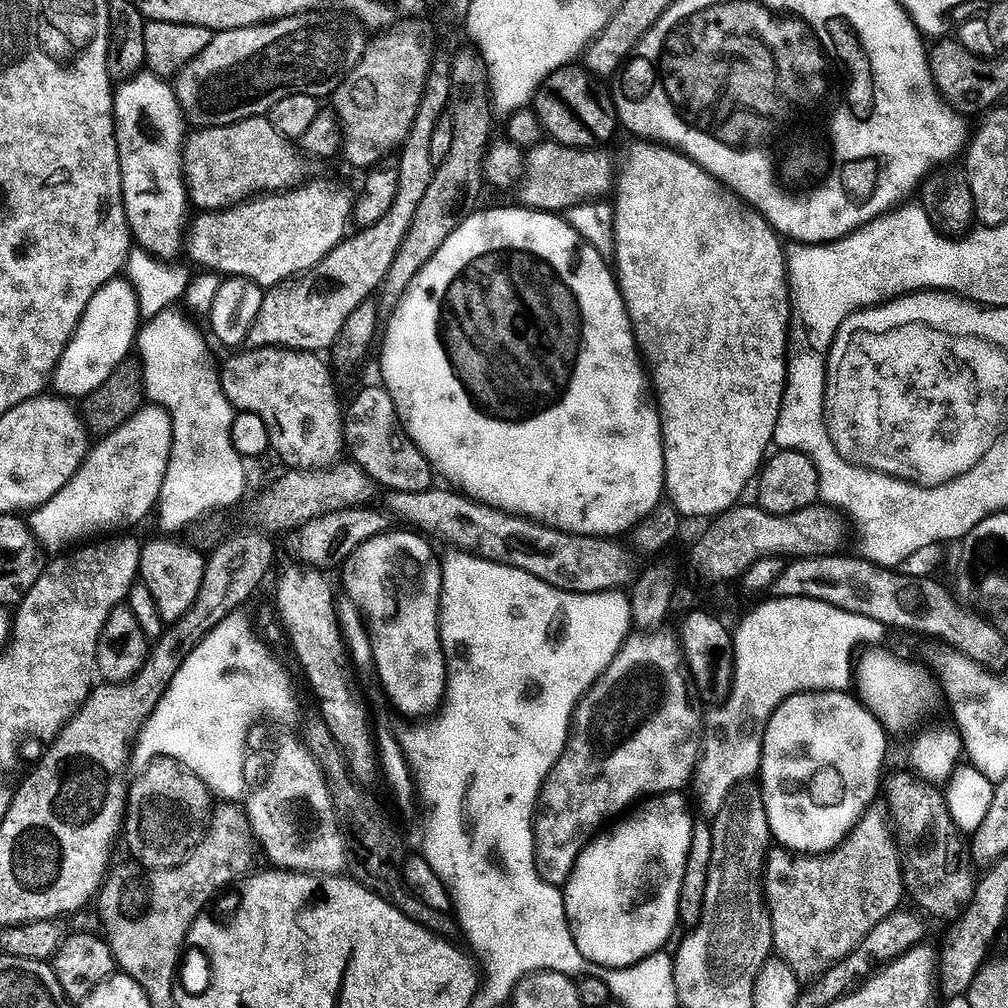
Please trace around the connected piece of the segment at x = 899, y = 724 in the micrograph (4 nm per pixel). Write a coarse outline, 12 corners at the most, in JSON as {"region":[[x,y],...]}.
{"region":[[886,648],[856,666],[861,703],[889,735],[930,710],[927,676]]}

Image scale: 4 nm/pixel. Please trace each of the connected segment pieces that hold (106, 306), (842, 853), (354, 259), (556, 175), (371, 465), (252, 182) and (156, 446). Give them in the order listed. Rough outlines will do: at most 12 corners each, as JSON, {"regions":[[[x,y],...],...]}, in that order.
{"regions":[[[98,290],[53,373],[55,393],[89,397],[129,358],[137,292]],[[887,811],[768,853],[775,955],[821,977],[906,896]],[[433,63],[377,224],[267,289],[249,349],[327,353],[381,291],[437,170],[451,102]],[[543,142],[526,156],[519,203],[567,213],[611,197],[604,150]],[[364,388],[344,417],[355,467],[388,492],[433,487],[387,388]],[[262,116],[187,137],[191,207],[301,187],[309,161]],[[144,406],[29,528],[60,554],[153,515],[174,426]]]}

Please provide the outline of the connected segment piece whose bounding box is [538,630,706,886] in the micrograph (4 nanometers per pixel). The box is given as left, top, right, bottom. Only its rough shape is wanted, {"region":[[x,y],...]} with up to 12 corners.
{"region":[[629,635],[538,806],[567,884],[641,798],[683,793],[706,720],[681,637]]}

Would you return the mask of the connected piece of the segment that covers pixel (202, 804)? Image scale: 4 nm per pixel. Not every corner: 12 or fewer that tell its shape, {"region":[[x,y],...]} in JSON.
{"region":[[158,757],[131,781],[122,840],[144,868],[204,840],[214,793]]}

